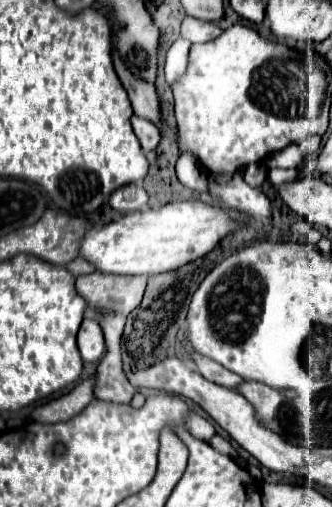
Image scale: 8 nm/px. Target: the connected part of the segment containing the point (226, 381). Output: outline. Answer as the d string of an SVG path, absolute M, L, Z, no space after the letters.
M189 347L189 351L191 351L191 357L193 357L193 361L195 361L197 371L199 371L205 379L209 379L209 381L213 381L213 383L217 383L217 385L229 387L229 389L237 389L237 387L243 383L243 379L241 379L239 375L227 371L227 369L221 367L219 363L213 363L211 359L195 353L191 347Z

